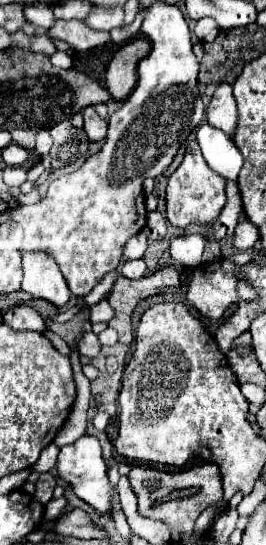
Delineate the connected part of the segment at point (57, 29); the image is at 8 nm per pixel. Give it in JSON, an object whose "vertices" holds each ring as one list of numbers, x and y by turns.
{"vertices":[[55,20,53,28,47,30,51,38,59,38,71,44,77,52,103,46,109,42,109,32,91,30,83,20]]}

